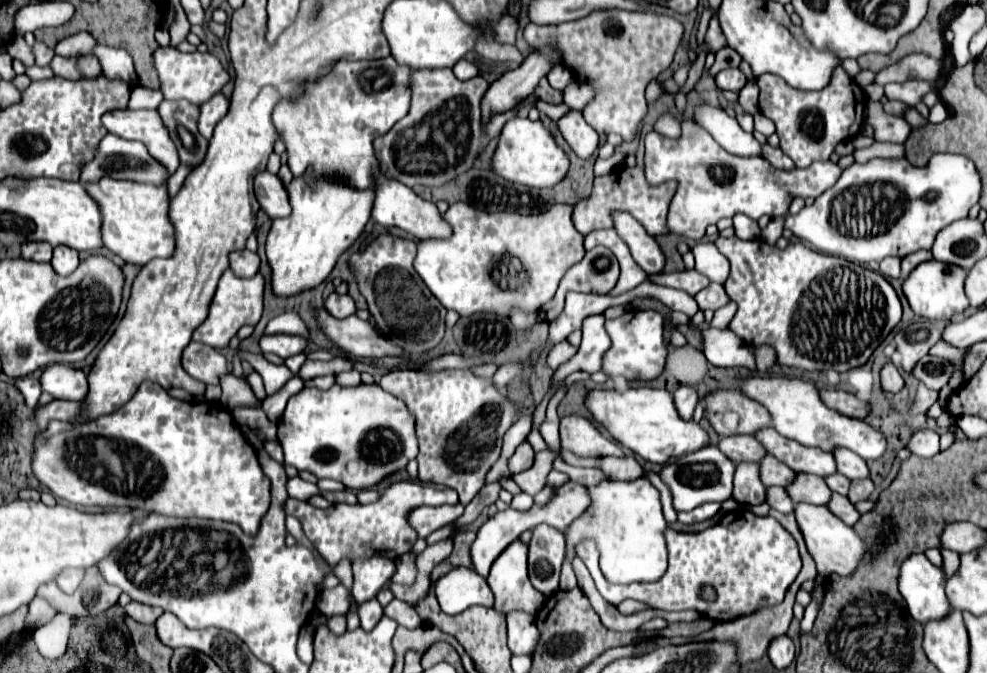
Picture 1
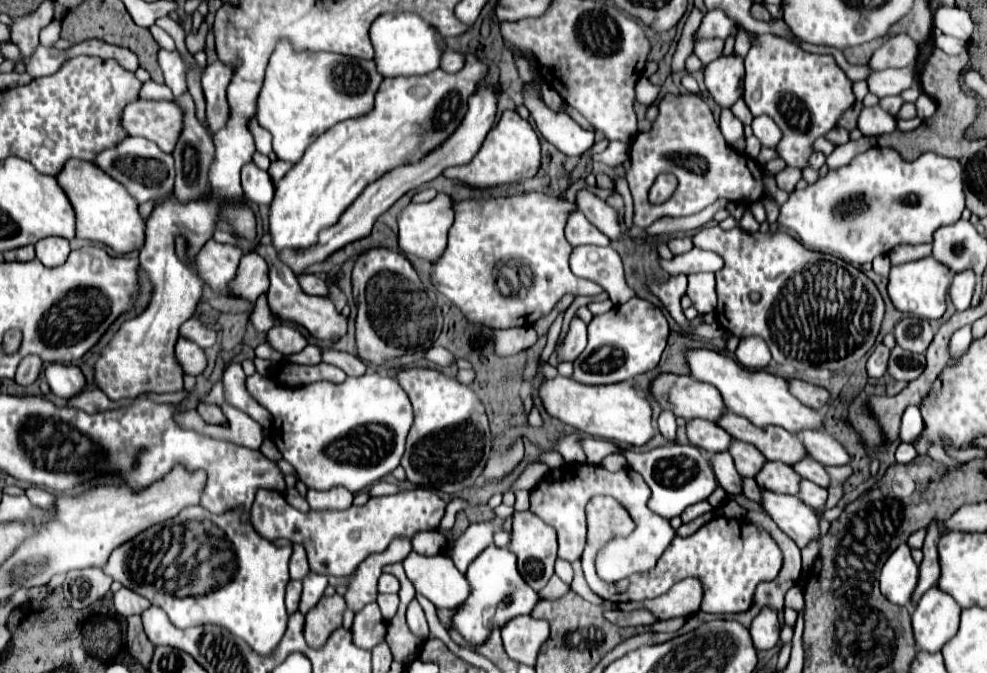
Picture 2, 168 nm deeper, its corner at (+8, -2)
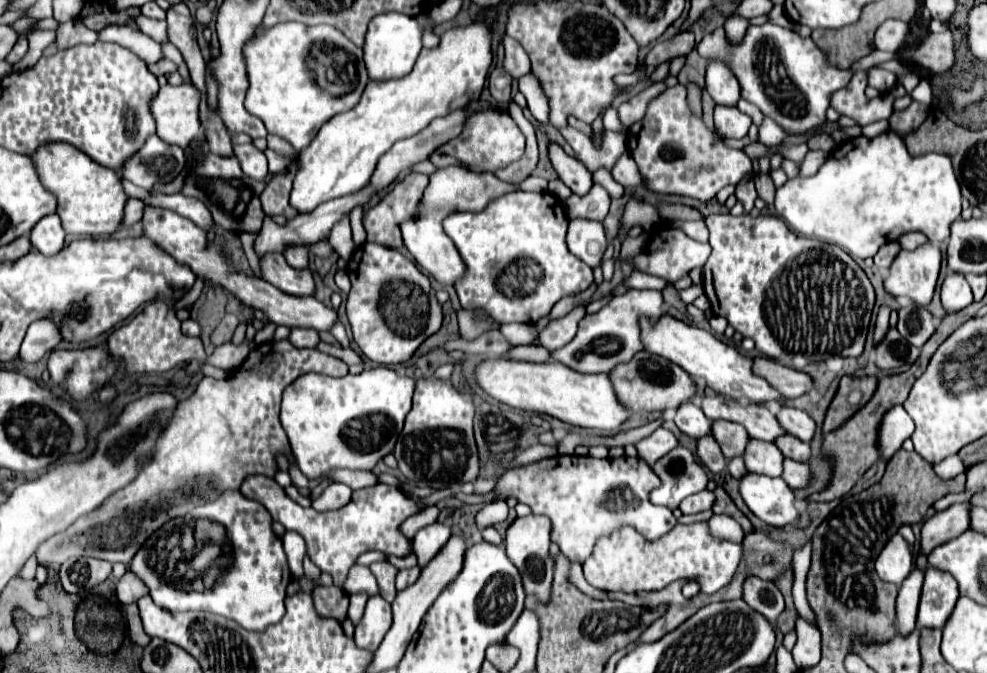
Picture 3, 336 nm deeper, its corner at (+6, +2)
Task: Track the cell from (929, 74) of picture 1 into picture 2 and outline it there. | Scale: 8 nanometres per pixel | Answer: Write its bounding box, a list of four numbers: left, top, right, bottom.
[869,35,919,71]

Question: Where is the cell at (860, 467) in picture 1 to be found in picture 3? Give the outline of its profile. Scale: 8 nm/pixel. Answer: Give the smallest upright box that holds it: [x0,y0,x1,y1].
[777,405,815,441]

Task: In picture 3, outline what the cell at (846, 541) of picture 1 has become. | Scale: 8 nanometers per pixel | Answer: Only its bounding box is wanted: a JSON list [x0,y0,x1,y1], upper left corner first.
[739,473,799,527]

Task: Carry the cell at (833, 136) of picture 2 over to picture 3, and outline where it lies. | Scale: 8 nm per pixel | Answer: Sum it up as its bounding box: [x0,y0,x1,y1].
[759,117,787,147]

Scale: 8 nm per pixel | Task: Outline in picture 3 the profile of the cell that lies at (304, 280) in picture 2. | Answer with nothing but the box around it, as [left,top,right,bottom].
[283,245,309,269]

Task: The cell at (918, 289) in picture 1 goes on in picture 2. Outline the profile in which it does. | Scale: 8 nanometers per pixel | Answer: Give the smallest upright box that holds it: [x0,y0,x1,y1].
[887,257,953,319]

